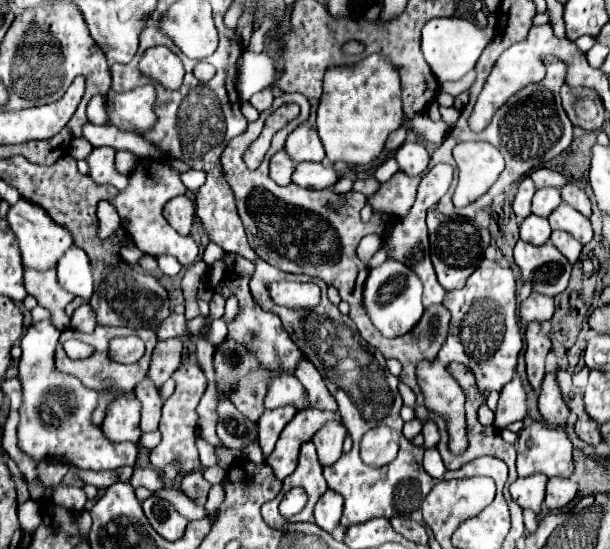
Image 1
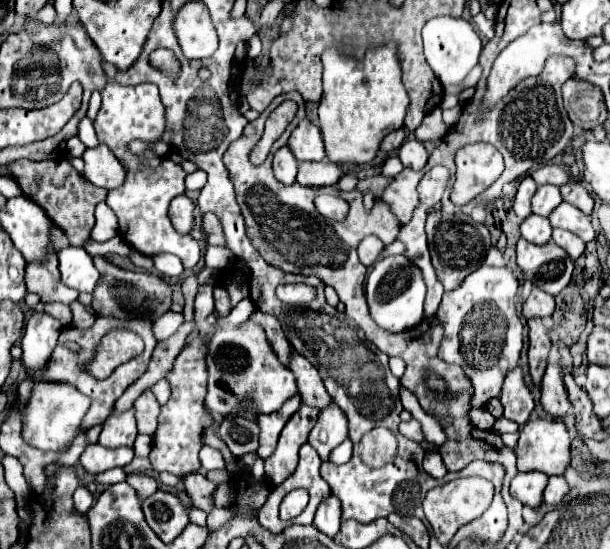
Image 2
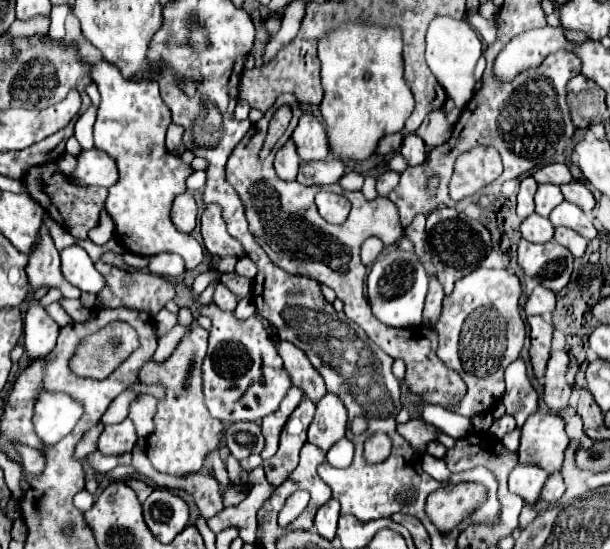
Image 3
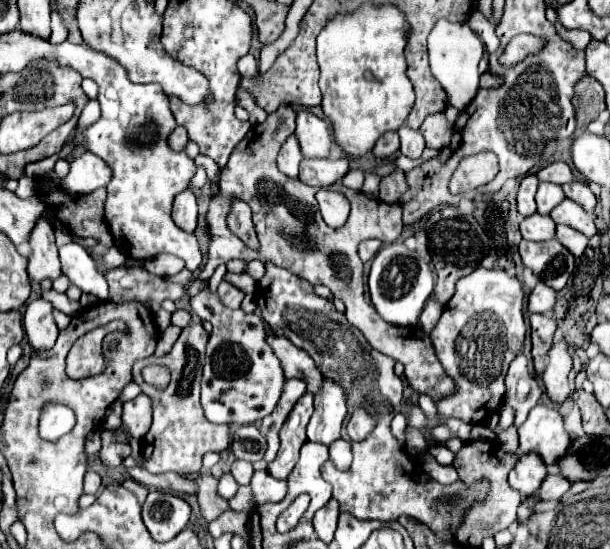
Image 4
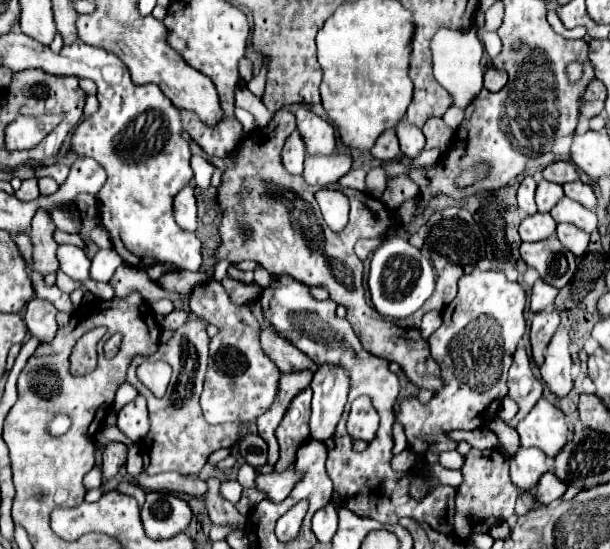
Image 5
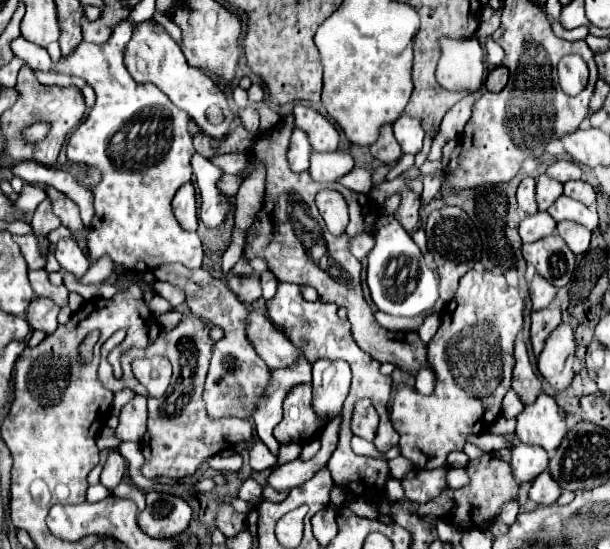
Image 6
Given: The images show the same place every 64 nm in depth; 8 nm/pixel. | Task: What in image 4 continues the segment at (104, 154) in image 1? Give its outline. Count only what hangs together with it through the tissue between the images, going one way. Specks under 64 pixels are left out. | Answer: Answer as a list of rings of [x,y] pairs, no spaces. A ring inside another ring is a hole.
[[[82,152],[72,160],[70,174],[62,180],[62,188],[68,194],[88,194],[96,188],[108,186],[112,180],[110,166],[92,152]]]

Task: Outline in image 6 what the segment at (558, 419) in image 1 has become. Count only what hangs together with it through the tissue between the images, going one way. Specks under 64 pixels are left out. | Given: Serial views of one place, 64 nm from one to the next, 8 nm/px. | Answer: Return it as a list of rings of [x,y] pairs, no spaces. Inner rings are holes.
[[[560,324],[546,340],[546,346],[538,358],[540,374],[556,392],[564,392],[572,384],[574,348],[574,330],[568,324]]]

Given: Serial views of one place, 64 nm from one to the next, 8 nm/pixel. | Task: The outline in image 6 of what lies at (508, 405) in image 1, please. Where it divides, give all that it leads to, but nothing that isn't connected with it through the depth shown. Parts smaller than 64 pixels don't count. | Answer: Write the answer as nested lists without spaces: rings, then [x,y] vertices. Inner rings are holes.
[[[516,342],[514,358],[516,358],[516,364],[512,370],[512,390],[518,394],[518,398],[526,406],[526,404],[532,404],[540,396],[542,384],[538,376],[534,374],[534,368],[530,366],[530,358],[528,358],[524,342]]]

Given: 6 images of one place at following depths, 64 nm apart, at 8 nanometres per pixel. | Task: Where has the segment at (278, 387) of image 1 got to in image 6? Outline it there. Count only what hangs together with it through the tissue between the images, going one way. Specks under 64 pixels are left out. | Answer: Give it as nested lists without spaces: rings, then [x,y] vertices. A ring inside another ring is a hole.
[[[164,264],[154,270],[154,276],[156,280],[168,280],[180,286],[186,292],[186,302],[192,314],[224,330],[224,336],[218,342],[214,342],[210,370],[208,370],[206,386],[202,394],[208,416],[212,420],[220,420],[220,418],[246,418],[248,420],[254,414],[254,410],[260,406],[262,398],[266,396],[266,388],[270,386],[272,372],[266,366],[266,362],[256,354],[252,342],[246,336],[246,326],[248,326],[246,304],[236,300],[236,296],[228,290],[228,286],[204,268],[188,270],[182,264]]]

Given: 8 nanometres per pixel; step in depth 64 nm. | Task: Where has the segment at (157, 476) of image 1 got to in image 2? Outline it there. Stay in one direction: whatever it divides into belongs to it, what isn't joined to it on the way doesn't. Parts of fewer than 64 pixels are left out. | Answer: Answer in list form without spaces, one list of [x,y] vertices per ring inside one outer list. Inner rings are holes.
[[[130,474],[126,478],[126,482],[138,492],[140,498],[148,498],[158,490],[158,480],[154,476],[146,476],[146,474]]]

